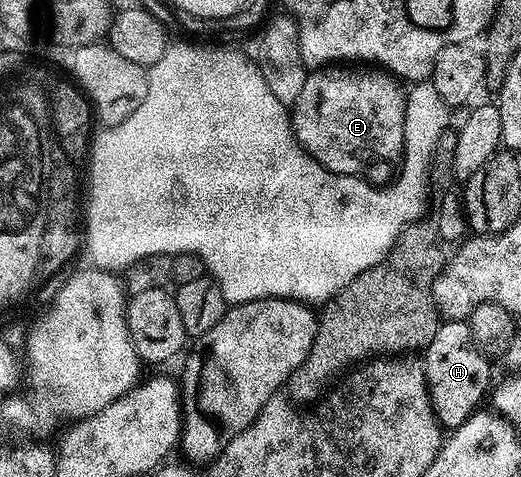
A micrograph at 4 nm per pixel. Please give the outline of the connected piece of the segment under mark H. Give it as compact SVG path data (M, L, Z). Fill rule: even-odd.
M447 320L440 323L433 342L422 353L423 367L427 369L427 385L431 390L431 400L435 414L444 429L454 430L480 407L479 404L488 395L492 387L491 364L488 353L476 340L467 320Z

